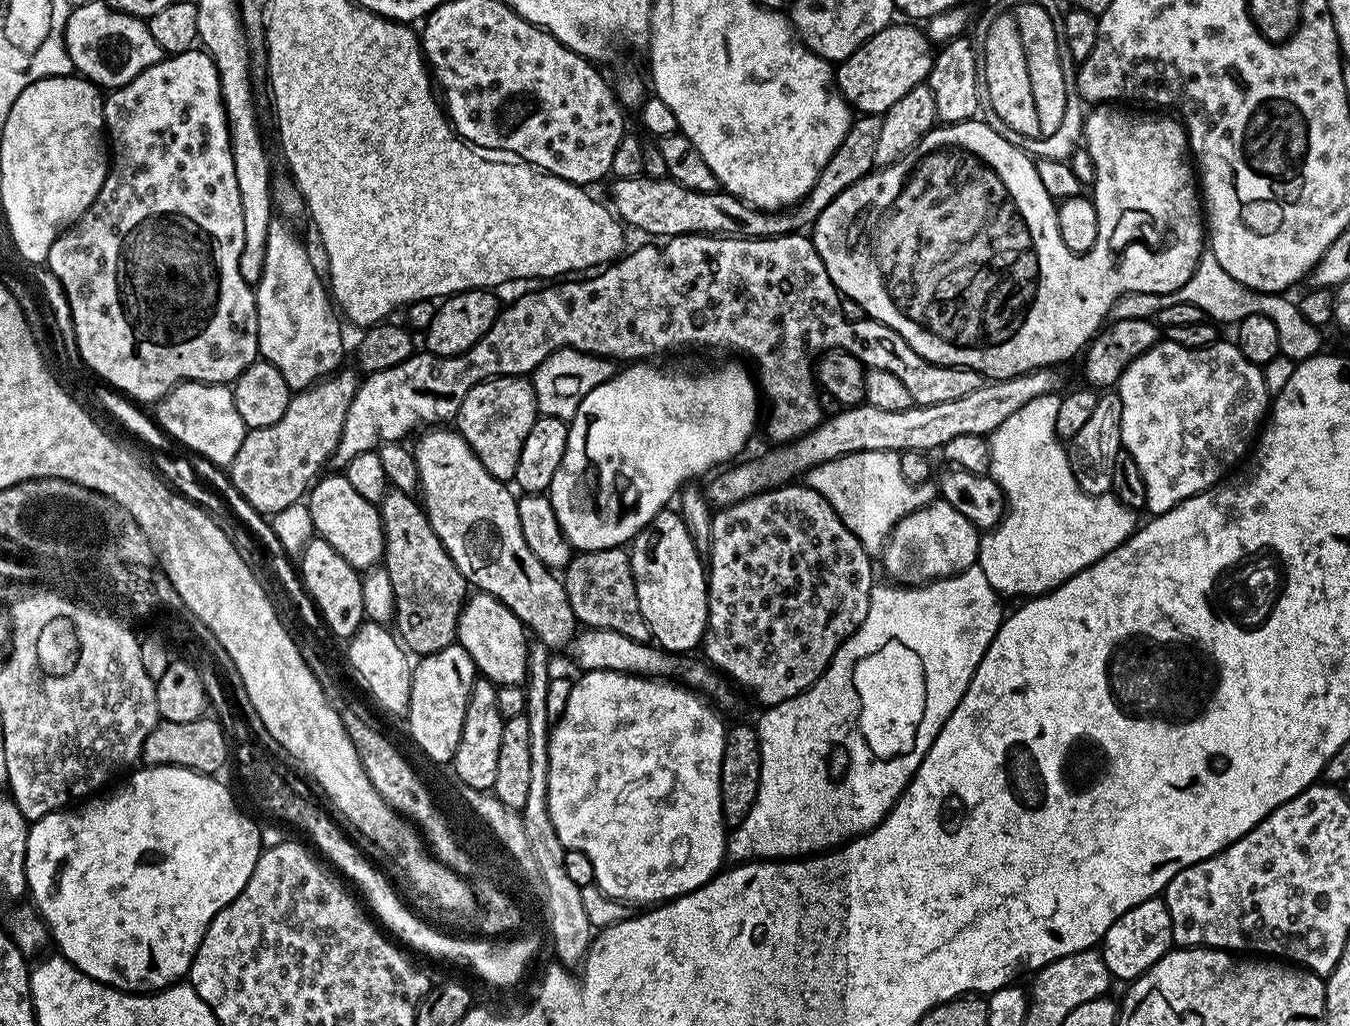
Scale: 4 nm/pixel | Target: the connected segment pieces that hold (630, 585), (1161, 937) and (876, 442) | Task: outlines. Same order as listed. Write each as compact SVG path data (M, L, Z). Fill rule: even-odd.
M623 547L607 548L597 552L581 552L580 565L571 569L572 577L567 577L568 601L573 617L589 629L608 628L632 640L641 642L649 639L648 623L642 618L638 606L636 583L632 577L632 558Z
M1153 898L1126 910L1122 918L1106 930L1102 941L1102 955L1109 972L1117 981L1131 982L1158 962L1173 947L1170 910L1163 899Z
M1051 367L1035 368L1032 372L1023 372L1021 376L1011 376L1008 380L981 383L978 390L970 390L970 394L959 396L950 402L921 404L906 410L878 410L878 406L870 406L867 402L845 407L833 420L821 419L815 428L805 431L803 436L783 446L776 446L773 452L766 453L761 460L752 460L749 464L737 463L717 471L717 476L706 484L706 499L709 505L717 509L729 508L745 496L753 496L756 492L783 485L799 477L796 476L799 472L807 473L818 464L836 460L851 452L928 454L931 453L931 448L943 449L944 444L950 442L950 438L958 438L958 434L987 437L1000 424L1004 424L1006 418L1026 406L1026 402L1055 393L1056 376L1052 372L1055 371ZM736 466L737 468L732 468Z

